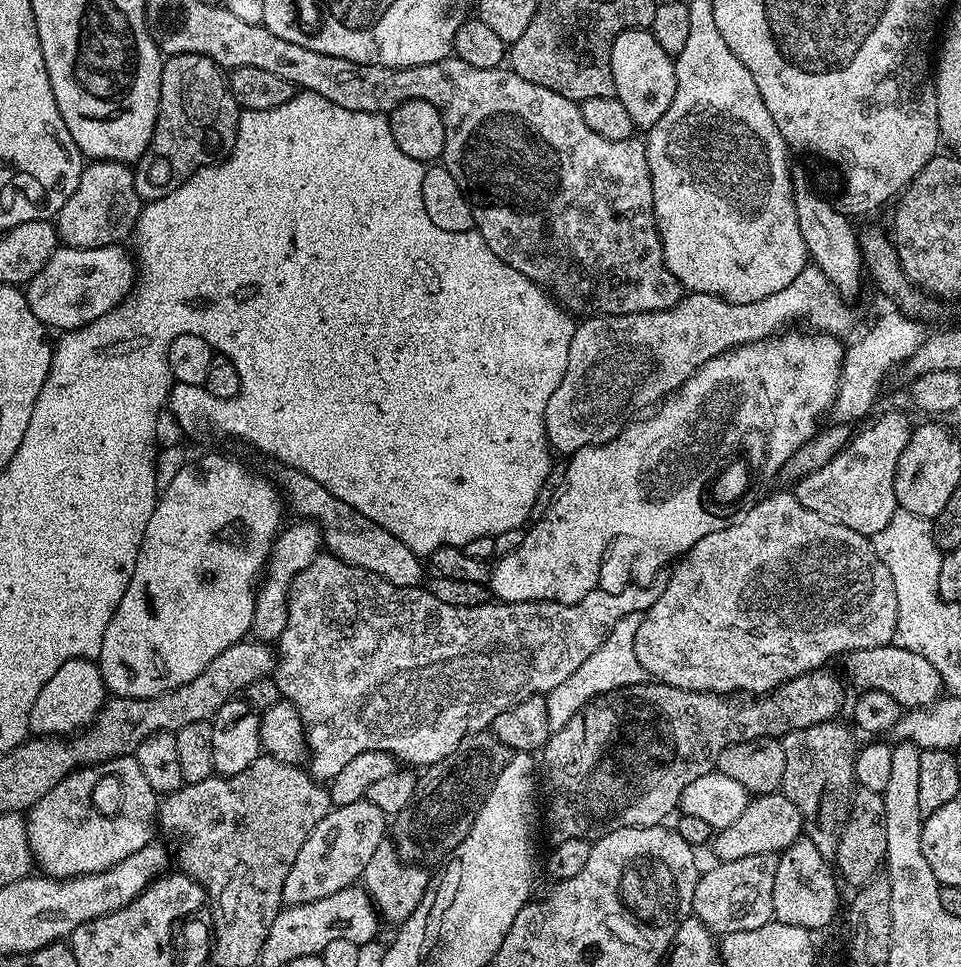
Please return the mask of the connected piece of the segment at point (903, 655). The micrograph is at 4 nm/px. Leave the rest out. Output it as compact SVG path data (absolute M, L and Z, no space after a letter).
M894 642L854 650L843 657L842 663L844 663L845 672L843 675L851 687L853 684L854 687L860 688L856 690L864 694L870 690L882 690L884 696L894 698L894 702L898 702L904 710L935 704L945 691L938 670L934 670L934 666L930 666L930 662L922 658L922 654L914 654L914 650L899 648Z

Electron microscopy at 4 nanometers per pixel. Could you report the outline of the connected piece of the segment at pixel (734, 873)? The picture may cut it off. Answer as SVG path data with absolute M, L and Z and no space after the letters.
M775 852L750 854L750 858L734 858L713 863L713 868L704 868L694 886L692 915L697 916L717 937L723 938L729 932L758 930L774 919L774 876L778 874L778 856Z

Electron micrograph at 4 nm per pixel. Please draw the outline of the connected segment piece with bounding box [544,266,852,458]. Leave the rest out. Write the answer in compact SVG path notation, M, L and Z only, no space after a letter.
M809 266L800 271L798 278L794 278L790 286L758 302L735 304L722 299L721 296L688 292L670 310L581 319L570 338L570 354L566 354L566 374L558 390L550 394L550 402L546 402L544 425L551 451L556 454L561 452L564 458L571 458L587 444L610 442L618 433L624 431L629 421L637 414L659 405L672 393L677 392L702 365L710 362L710 358L743 344L766 340L777 335L785 326L795 325L792 323L803 316L808 316L809 329L826 332L837 338L843 337L843 332L852 328L852 312L848 309L848 304L849 301L845 297L836 293L836 287L828 281L826 274L822 274L822 270Z

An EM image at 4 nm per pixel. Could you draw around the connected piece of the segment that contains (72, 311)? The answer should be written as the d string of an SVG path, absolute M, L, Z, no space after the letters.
M115 244L101 248L57 248L50 262L46 262L46 266L42 266L26 285L34 318L41 320L49 330L60 328L61 333L73 332L124 303L133 295L138 268L133 257L128 257L122 249Z

